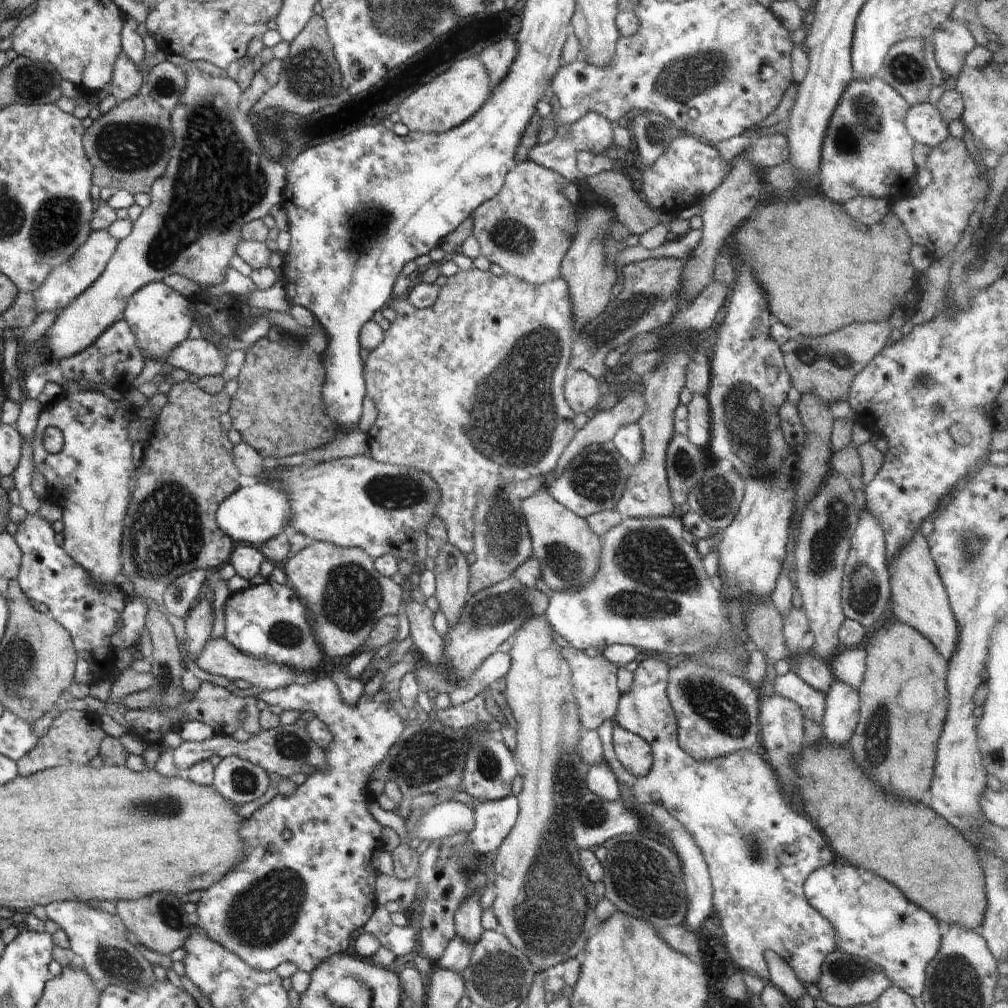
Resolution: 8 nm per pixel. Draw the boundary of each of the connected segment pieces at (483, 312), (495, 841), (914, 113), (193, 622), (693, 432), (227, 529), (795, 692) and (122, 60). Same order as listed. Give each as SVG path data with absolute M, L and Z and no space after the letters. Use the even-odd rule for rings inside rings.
M476 267L470 270L458 270L456 274L449 276L446 284L440 287L436 302L428 308L416 308L406 300L406 296L394 297L388 306L396 312L396 318L390 323L390 327L385 331L385 339L382 344L372 350L371 353L365 353L364 370L366 371L366 394L372 398L372 402L378 408L378 418L374 421L373 428L367 433L368 455L372 456L376 462L392 464L392 466L404 466L412 468L418 472L428 474L440 492L438 506L434 510L433 516L438 516L446 524L448 541L454 548L458 548L462 554L473 552L473 532L474 532L474 508L478 504L478 498L496 498L500 494L500 488L510 484L510 482L526 482L528 478L537 476L544 478L550 476L551 472L558 464L560 454L570 440L574 438L577 429L572 423L575 412L564 398L563 384L566 378L566 369L570 360L573 341L576 337L574 328L574 318L572 318L572 304L568 298L568 284L562 277L554 278L544 284L528 284L518 280L514 274L504 273L501 276L494 275L491 272L482 272ZM492 360L496 360L496 368L502 366L502 372L492 372ZM506 462L520 462L518 466L522 468L502 468Z
M511 795L492 802L472 798L474 830L466 836L466 846L484 856L496 852L514 824L519 812L517 797Z
M930 103L910 105L904 116L906 132L916 143L935 147L949 135L947 122L942 120L938 109Z
M201 597L188 613L185 621L186 640L184 640L184 648L194 659L211 638L214 624L213 605L208 599Z
M702 394L692 395L687 404L688 408L688 440L699 449L704 448L710 442L710 405L706 396Z
M256 482L254 486L239 487L218 507L215 514L216 524L220 530L239 543L246 543L259 549L272 536L278 536L284 528L290 525L290 500L280 486L272 486L268 482Z
M792 669L786 674L776 674L772 684L775 694L798 703L803 716L812 722L822 724L826 710L825 693L808 686Z
M126 54L117 58L114 66L114 78L106 93L112 94L117 101L123 101L136 95L143 86L142 78L138 68Z

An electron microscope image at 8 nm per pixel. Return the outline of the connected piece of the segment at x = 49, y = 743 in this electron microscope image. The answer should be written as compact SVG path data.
M75 709L63 711L53 720L47 735L39 738L36 746L17 760L18 774L24 777L30 776L65 762L88 765L92 758L99 755L100 742L106 735L102 729L100 714Z

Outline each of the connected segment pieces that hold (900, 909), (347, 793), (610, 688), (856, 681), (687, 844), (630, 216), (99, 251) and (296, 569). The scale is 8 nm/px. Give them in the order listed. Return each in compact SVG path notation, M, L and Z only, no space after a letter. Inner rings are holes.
M836 860L811 872L804 881L803 890L806 900L826 920L834 924L838 940L836 949L844 954L870 960L872 964L880 967L892 985L904 990L911 997L922 994L926 982L926 966L938 954L942 938L940 923L932 914L918 908L894 884L886 882L884 878L876 876L868 869L856 868L852 864L842 864Z
M326 676L306 684L292 682L274 691L263 690L256 698L282 710L312 713L324 722L333 736L332 744L324 752L328 768L306 776L305 782L296 785L290 796L276 795L250 818L242 820L238 832L244 842L244 858L222 880L201 891L196 903L196 925L210 940L236 954L254 970L271 971L288 961L296 964L299 971L310 973L332 954L351 950L352 932L363 927L376 910L374 882L380 873L375 859L383 848L384 825L372 816L370 807L377 801L368 789L368 782L406 724L382 690L372 697L363 694L354 706L348 706L337 684Z
M568 646L562 647L562 656L570 666L570 680L572 680L572 694L576 702L576 712L580 720L580 728L584 731L597 729L602 722L614 718L621 692L617 686L618 667L608 662L602 655L588 656L584 651Z
M840 648L839 652L832 656L830 666L836 680L859 690L866 672L866 651L864 648Z
M651 802L647 807L649 815L654 819L654 822L656 822L656 826L658 826L658 831L661 831L668 837L668 840L672 842L673 849L679 856L682 864L681 874L686 886L686 908L688 908L686 918L684 918L684 924L688 926L688 930L698 933L700 924L714 912L712 898L713 888L708 872L708 864L706 864L706 860L704 860L700 848L696 846L696 842L694 842L694 838L692 838L692 832L688 832L684 826L680 825L680 822L678 822L676 818L672 818L670 814L667 814L662 805L658 806L658 804Z
M601 171L586 178L578 178L581 191L588 188L607 198L614 206L618 222L626 224L632 234L644 234L658 224L661 211L652 209L647 202L638 196L632 182L624 172Z
M93 230L90 232L88 240L72 254L72 258L65 265L56 266L50 276L46 278L44 285L38 288L38 292L33 292L36 308L42 312L52 312L52 310L60 310L66 308L82 293L90 288L105 272L106 265L109 264L110 258L113 257L119 246L119 240L116 240L108 230Z
M315 541L299 550L296 556L289 557L284 566L283 571L288 577L288 585L306 604L311 615L311 625L316 632L316 640L324 648L328 659L336 660L352 656L366 645L370 632L382 617L395 616L401 612L401 604L405 598L404 589L392 579L380 574L374 561L360 548L344 548L324 541Z

